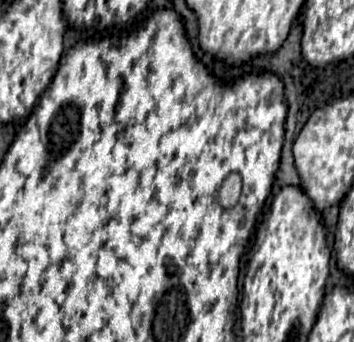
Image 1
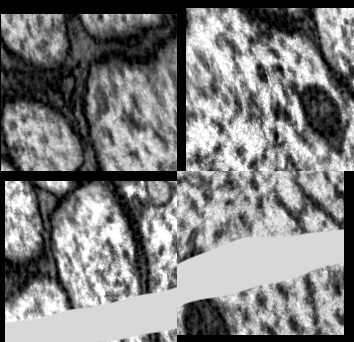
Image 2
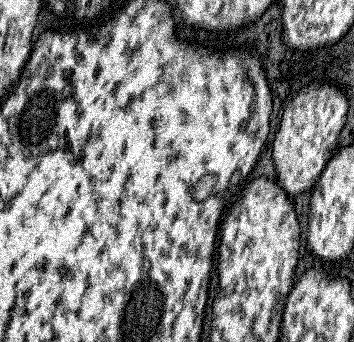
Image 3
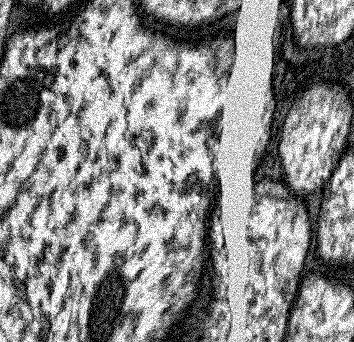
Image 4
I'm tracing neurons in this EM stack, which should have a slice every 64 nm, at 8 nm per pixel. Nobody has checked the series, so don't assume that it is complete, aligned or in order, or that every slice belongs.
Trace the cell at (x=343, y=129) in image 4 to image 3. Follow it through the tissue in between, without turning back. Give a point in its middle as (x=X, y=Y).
(x=308, y=129)

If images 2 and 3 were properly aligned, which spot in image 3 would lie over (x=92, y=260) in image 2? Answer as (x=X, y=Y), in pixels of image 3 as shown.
(x=263, y=266)

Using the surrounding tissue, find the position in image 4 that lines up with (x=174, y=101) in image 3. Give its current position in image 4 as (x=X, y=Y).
(x=142, y=96)

